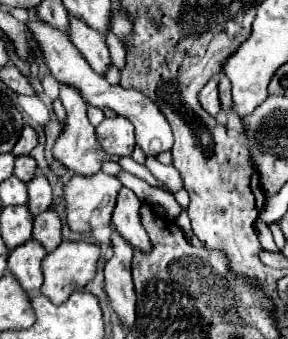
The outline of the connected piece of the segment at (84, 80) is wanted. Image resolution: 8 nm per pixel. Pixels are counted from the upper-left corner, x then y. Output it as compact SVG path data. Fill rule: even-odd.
M38 17L32 23L28 23L28 27L32 27L32 33L36 35L36 41L40 43L40 47L44 51L44 61L46 61L52 77L58 83L76 89L90 107L112 109L118 115L126 117L134 125L136 145L144 151L146 157L158 157L161 153L171 150L174 137L172 129L170 129L170 123L164 119L164 115L160 113L160 109L150 99L146 99L138 91L124 89L124 87L118 87L118 85L110 85L102 75L96 75L88 67L86 59L80 55L80 51L76 51L76 47L72 45L72 41L64 39L64 35L60 35L58 31L52 31L52 27L44 27L44 23L40 23Z

